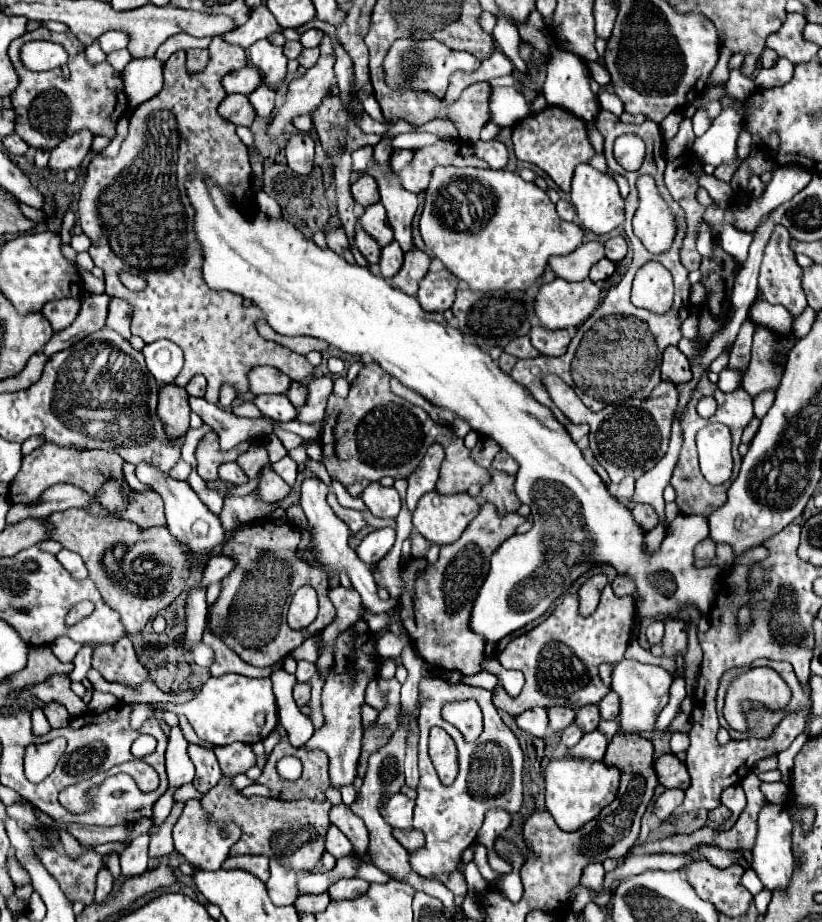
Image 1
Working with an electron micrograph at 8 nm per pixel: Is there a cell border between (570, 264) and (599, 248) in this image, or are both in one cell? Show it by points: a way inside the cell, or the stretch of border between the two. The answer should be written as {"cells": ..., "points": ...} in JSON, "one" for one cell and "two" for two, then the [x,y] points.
{"cells":"one","points":[[583,254]]}

